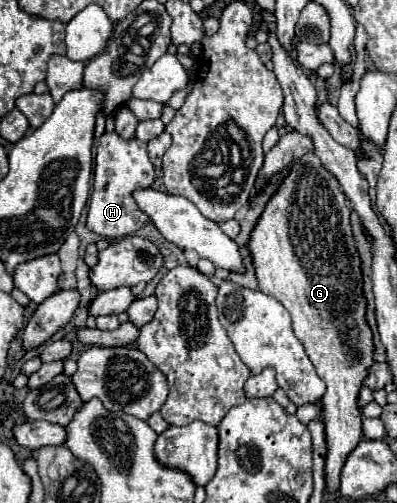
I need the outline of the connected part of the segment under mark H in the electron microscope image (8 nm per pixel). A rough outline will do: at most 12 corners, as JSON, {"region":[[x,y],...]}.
{"region":[[105,132],[87,228],[135,234],[149,218],[131,190],[151,186],[147,144]]}

